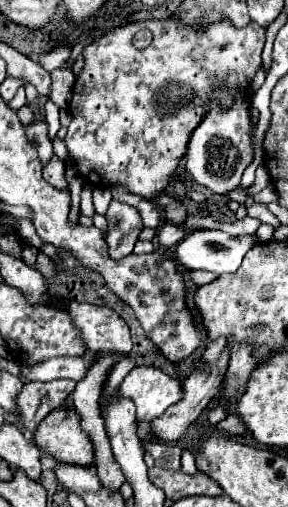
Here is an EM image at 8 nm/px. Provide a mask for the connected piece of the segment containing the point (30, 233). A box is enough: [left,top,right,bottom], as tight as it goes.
[17,219,45,251]

